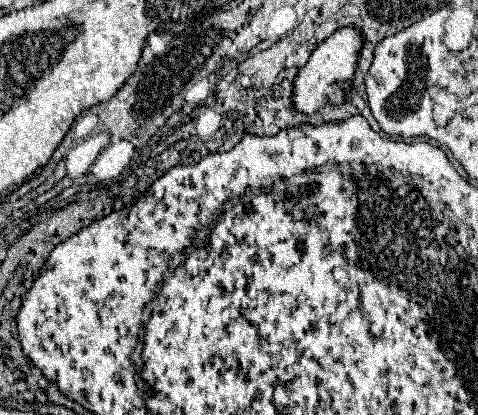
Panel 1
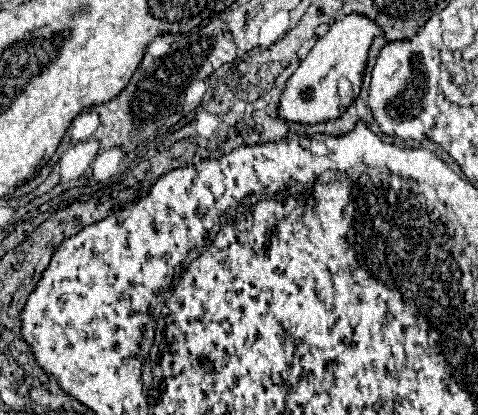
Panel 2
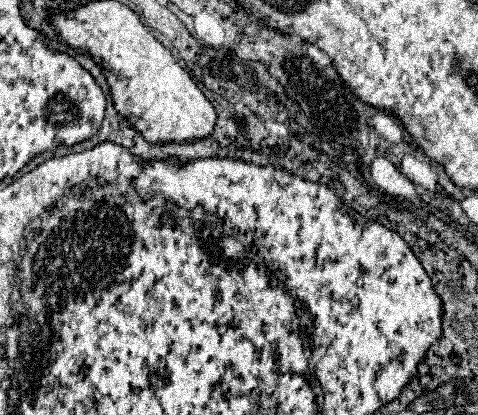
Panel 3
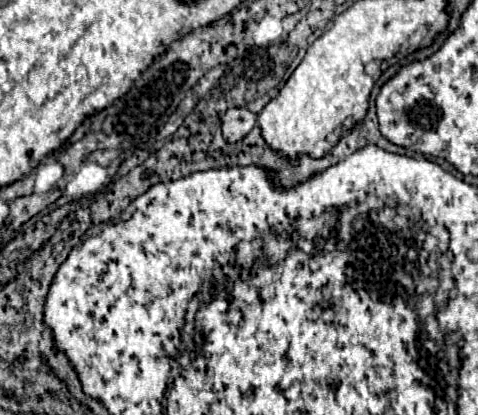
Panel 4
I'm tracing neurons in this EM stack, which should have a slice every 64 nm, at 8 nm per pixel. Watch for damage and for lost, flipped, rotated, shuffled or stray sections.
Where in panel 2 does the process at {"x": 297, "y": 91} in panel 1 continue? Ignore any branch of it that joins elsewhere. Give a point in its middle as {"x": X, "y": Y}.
{"x": 311, "y": 96}

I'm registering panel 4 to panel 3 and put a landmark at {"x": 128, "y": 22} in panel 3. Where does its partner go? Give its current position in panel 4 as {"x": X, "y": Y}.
{"x": 349, "y": 22}

